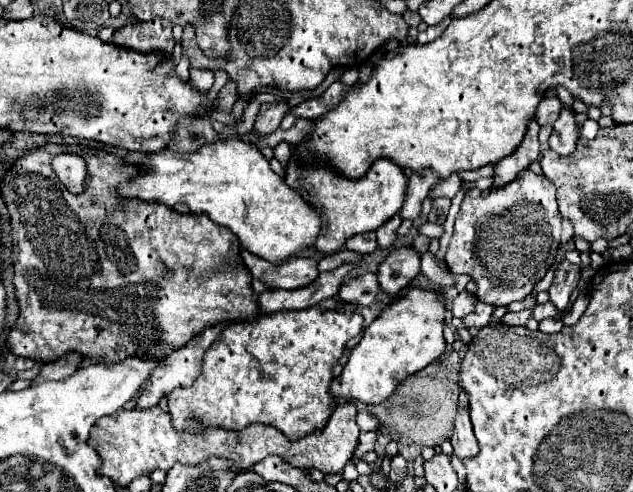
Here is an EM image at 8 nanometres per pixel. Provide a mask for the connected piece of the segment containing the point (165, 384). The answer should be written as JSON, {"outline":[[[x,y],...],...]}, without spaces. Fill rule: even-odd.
{"outline":[[[222,322],[216,326],[204,328],[200,334],[196,334],[190,342],[186,342],[182,348],[174,350],[166,358],[166,366],[156,368],[150,376],[150,380],[144,384],[144,390],[140,390],[138,396],[138,408],[150,408],[156,406],[162,396],[168,396],[174,388],[190,386],[202,368],[202,356],[210,348],[210,344],[216,340],[216,336],[226,328],[230,322]]]}

